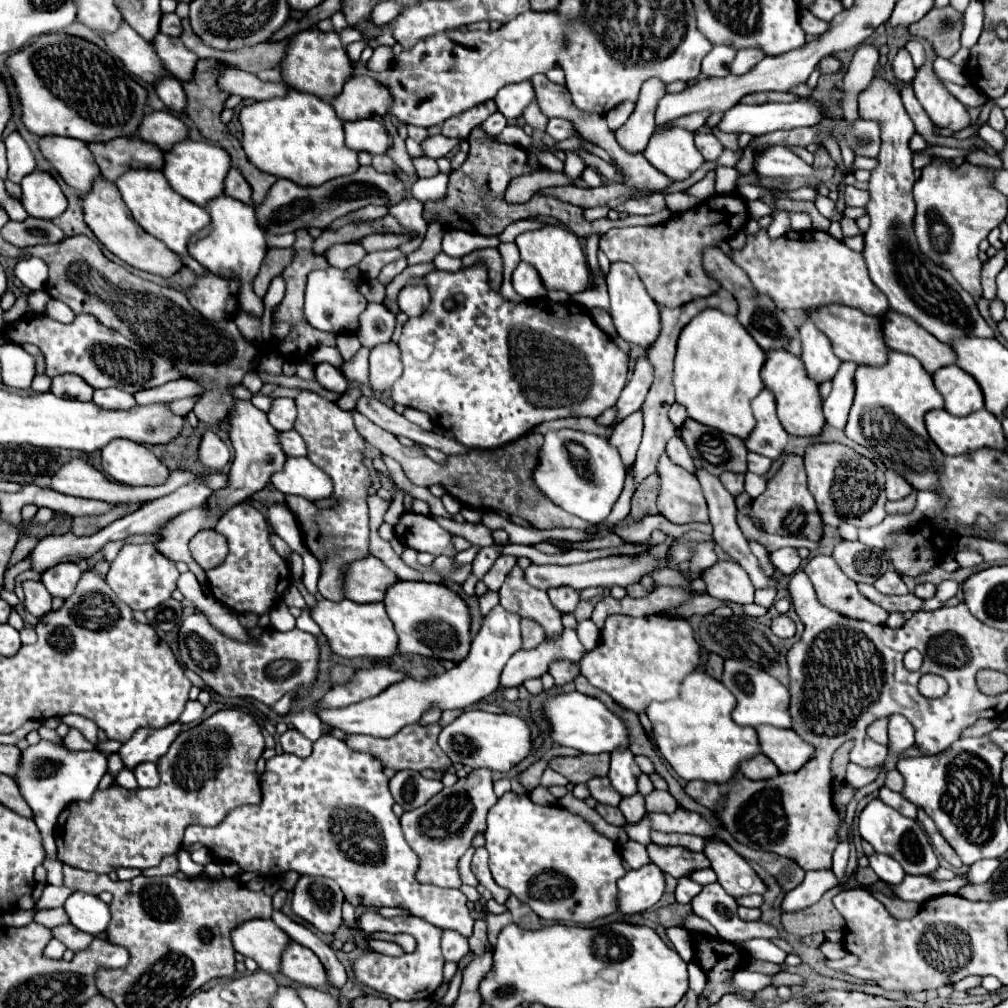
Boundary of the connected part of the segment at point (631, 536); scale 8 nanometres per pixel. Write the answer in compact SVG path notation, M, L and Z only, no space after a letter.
M655 514L655 516L645 516L639 524L633 526L617 526L613 532L623 540L623 542L643 542L651 536L651 532L659 528L663 530L669 538L679 538L683 532L687 530L703 530L703 532L711 532L711 524L685 524L685 526L677 526L671 524L669 520L665 520L665 516Z

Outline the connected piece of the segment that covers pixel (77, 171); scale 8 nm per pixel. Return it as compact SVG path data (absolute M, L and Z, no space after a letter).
M41 136L37 144L45 160L71 188L75 188L79 194L87 194L91 190L99 168L85 142L65 136Z

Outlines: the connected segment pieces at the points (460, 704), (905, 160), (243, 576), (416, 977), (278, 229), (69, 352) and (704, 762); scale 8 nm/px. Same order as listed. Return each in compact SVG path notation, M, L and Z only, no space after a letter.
M499 604L483 620L483 626L479 634L475 636L467 658L461 660L453 670L437 674L435 678L429 678L425 682L407 678L403 682L389 686L385 692L381 692L375 698L367 698L363 702L357 702L339 710L321 710L317 714L323 724L345 730L347 734L367 734L375 738L389 738L389 736L395 736L401 728L419 722L421 716L429 712L431 708L439 708L441 712L455 710L455 708L469 708L471 704L487 698L499 688L501 668L507 664L509 656L513 656L513 652L521 648L519 620L521 618L517 614L505 612L505 608Z
M875 76L869 88L859 94L859 116L879 122L883 140L881 152L877 156L879 164L875 170L871 170L867 188L869 204L865 206L867 216L871 218L871 226L865 232L863 256L867 260L873 284L883 290L891 310L913 318L941 342L951 342L959 336L993 338L993 330L981 318L973 296L969 296L969 292L965 292L957 280L953 280L949 270L933 264L917 246L913 230L915 176L911 166L913 152L909 148L915 126L907 116L901 96L893 84Z
M243 502L223 514L217 524L217 532L229 540L229 554L221 566L207 572L213 596L221 604L233 608L237 614L253 612L263 616L291 584L287 560L281 558L269 542L271 530L265 516L257 508Z
M367 912L359 918L359 926L361 930L365 930L367 934L371 932L387 932L387 934L411 934L417 940L417 950L413 954L401 954L397 958L393 956L385 956L379 954L375 950L368 950L353 962L353 972L355 978L381 992L387 994L389 998L395 1000L417 1000L417 998L427 998L431 996L443 982L443 956L441 956L441 934L443 930L439 930L437 926L421 920L421 918L413 918L413 916L395 916L391 920L385 920L383 916L379 916L377 912Z
M361 166L357 172L329 180L321 188L301 188L281 178L273 184L273 188L269 188L269 196L265 196L263 204L255 208L255 218L257 218L257 224L269 234L285 234L301 228L325 230L335 218L341 218L369 204L375 204L375 206L397 204L405 198L405 194L407 194L407 188L403 180L399 180L395 174L379 174L373 166Z
M89 314L77 316L71 324L61 324L51 320L49 316L35 316L35 318L21 318L15 324L5 328L5 336L11 342L35 344L47 362L45 374L49 378L59 374L77 374L93 388L119 388L125 392L139 392L147 388L161 386L171 380L185 378L181 370L173 368L169 360L147 350L145 346L131 342L129 338L113 332L97 322L97 318Z
M693 670L681 682L677 698L649 704L645 712L653 726L657 750L683 780L727 782L737 772L739 762L759 752L757 732L735 724L731 718L735 704L735 696L703 670Z

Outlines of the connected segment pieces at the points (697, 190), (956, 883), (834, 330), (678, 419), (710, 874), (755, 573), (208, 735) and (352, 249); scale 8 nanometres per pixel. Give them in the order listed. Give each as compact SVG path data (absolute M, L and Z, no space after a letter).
M713 170L707 172L707 176L705 176L701 182L697 182L695 186L691 186L687 192L693 194L693 196L697 196L697 198L701 198L701 200L709 200L709 198L717 196L717 192L715 192L715 176L713 176Z
M905 876L905 880L897 886L889 886L891 892L901 898L901 900L911 900L917 904L923 904L925 900L933 896L943 896L943 894L957 894L957 890L965 884L961 876L955 876L953 880L947 882L937 882L927 876Z
M827 304L819 306L807 318L831 340L833 352L839 356L839 360L849 360L855 364L873 364L873 366L883 366L887 362L887 352L889 348L883 342L883 332L881 332L881 318L869 316L861 310L849 308L845 304Z
M675 404L675 406L671 406L669 420L671 420L671 424L673 424L675 428L681 428L681 424L687 420L687 412L685 412L685 408L683 408L681 404Z
M705 868L705 870L695 870L691 876L689 876L691 880L695 880L695 882L699 882L699 884L709 884L709 882L717 882L717 876L715 876L715 872L711 870L711 868Z
M697 470L697 480L701 482L701 488L703 488L703 494L705 494L705 500L707 500L707 506L709 506L709 522L713 524L713 538L715 542L731 556L737 560L737 564L741 564L745 568L745 572L749 574L751 582L755 584L755 588L765 588L769 584L769 578L763 574L763 570L759 568L759 562L757 558L751 554L749 550L749 542L747 538L743 536L741 528L737 526L735 522L735 514L737 514L737 508L735 508L735 498L727 492L727 488L721 484L721 480L705 470Z
M229 708L219 710L211 718L201 724L181 732L177 740L173 740L173 748L161 760L157 760L157 768L161 774L161 782L157 788L137 788L135 792L125 790L121 786L109 786L107 790L97 790L89 802L73 802L69 804L55 826L55 842L57 856L63 864L109 874L113 868L151 868L161 862L167 854L177 854L181 848L183 832L191 824L215 826L219 824L227 812L245 804L261 802L259 778L255 772L257 760L265 750L265 740L255 718L243 710Z
M353 242L353 244L335 244L325 252L325 258L331 266L337 268L351 268L357 266L361 262L361 258L365 256L365 250L361 248L361 244Z

